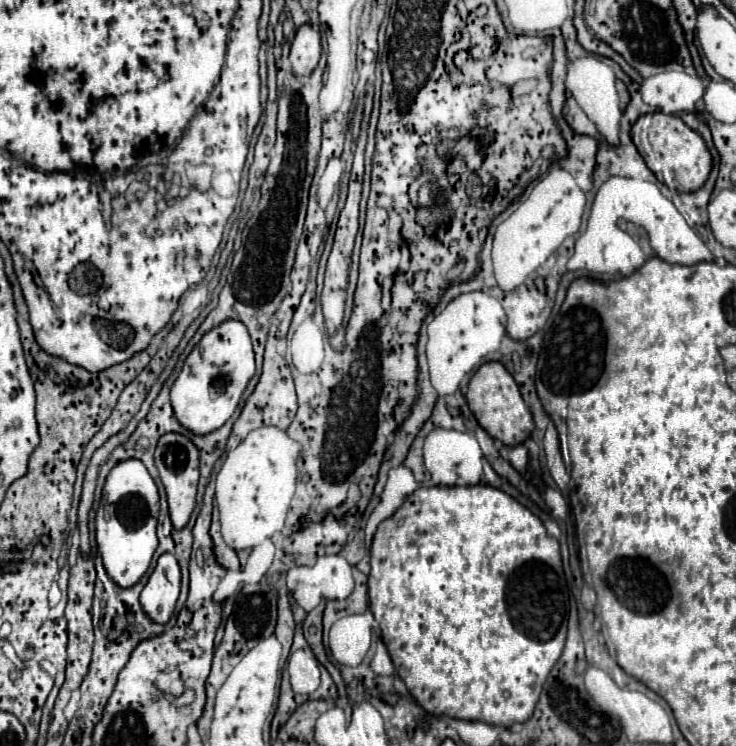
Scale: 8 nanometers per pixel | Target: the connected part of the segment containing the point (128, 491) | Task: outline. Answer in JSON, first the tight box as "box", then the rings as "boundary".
{"box":[97,459,159,587],"boundary":[[[127,459],[117,463],[107,475],[103,499],[97,511],[97,549],[103,559],[107,575],[119,587],[133,587],[149,569],[153,553],[157,549],[157,517],[159,517],[159,493],[149,471],[139,459]]]}

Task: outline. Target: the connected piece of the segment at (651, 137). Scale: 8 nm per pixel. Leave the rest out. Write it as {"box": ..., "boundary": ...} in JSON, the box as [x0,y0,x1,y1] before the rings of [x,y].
{"box":[631,111,713,193],"boundary":[[[661,111],[641,115],[631,129],[631,137],[647,167],[673,191],[691,193],[701,189],[713,169],[713,155],[709,153],[703,137],[687,127],[677,115],[667,115]]]}

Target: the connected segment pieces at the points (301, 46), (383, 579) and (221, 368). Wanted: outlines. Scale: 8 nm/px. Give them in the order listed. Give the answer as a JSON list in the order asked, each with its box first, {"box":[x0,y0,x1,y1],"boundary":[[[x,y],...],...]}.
[{"box":[291,25,321,75],"boundary":[[[303,25],[291,45],[291,65],[295,75],[311,75],[321,57],[321,37],[311,25]]]},{"box":[369,485,569,727],"boundary":[[[471,485],[471,487],[419,487],[413,495],[409,495],[409,499],[401,505],[401,509],[397,509],[393,513],[393,517],[385,519],[375,537],[373,537],[373,545],[371,545],[371,573],[369,573],[369,603],[371,603],[371,611],[381,627],[381,637],[389,647],[389,653],[393,657],[393,665],[399,673],[399,677],[403,679],[403,683],[407,685],[409,693],[415,697],[415,701],[429,713],[435,717],[447,715],[453,719],[465,719],[465,721],[485,721],[489,725],[501,725],[501,727],[511,727],[513,723],[525,723],[531,715],[533,709],[537,705],[537,699],[541,695],[541,687],[549,675],[549,671],[553,669],[553,665],[557,663],[557,659],[561,657],[563,645],[565,645],[565,637],[567,637],[567,599],[569,599],[569,589],[565,583],[565,573],[563,573],[563,565],[561,565],[561,553],[559,553],[559,541],[551,535],[547,535],[545,525],[541,523],[541,519],[537,519],[529,509],[525,509],[523,505],[519,505],[515,499],[511,499],[507,493],[503,493],[501,489],[489,487],[489,485]]]},{"box":[171,321,255,435],"boundary":[[[225,321],[205,333],[171,387],[171,405],[177,421],[195,435],[217,431],[237,409],[247,381],[255,375],[255,355],[247,327],[241,321]]]}]

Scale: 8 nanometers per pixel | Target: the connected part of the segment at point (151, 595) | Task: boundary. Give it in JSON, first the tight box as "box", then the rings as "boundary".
{"box":[141,553,181,623],"boundary":[[[171,553],[159,557],[145,589],[141,591],[141,607],[153,623],[167,623],[175,611],[179,597],[181,573],[177,559]]]}

